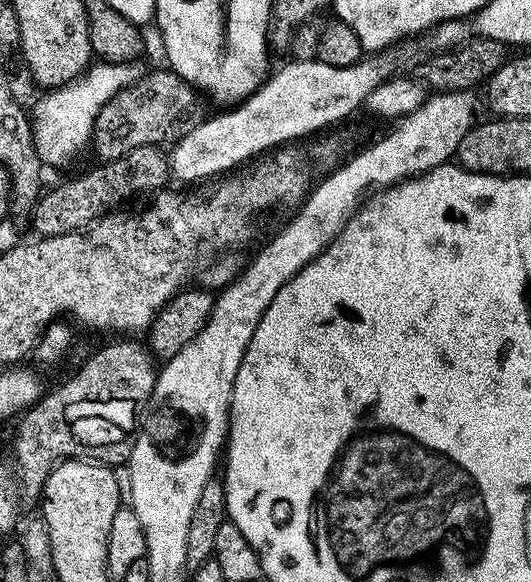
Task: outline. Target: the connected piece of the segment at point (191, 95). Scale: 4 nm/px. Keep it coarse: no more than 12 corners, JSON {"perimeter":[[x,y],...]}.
{"perimeter":[[176,71],[140,74],[97,115],[93,148],[116,159],[171,145],[205,118]]}

